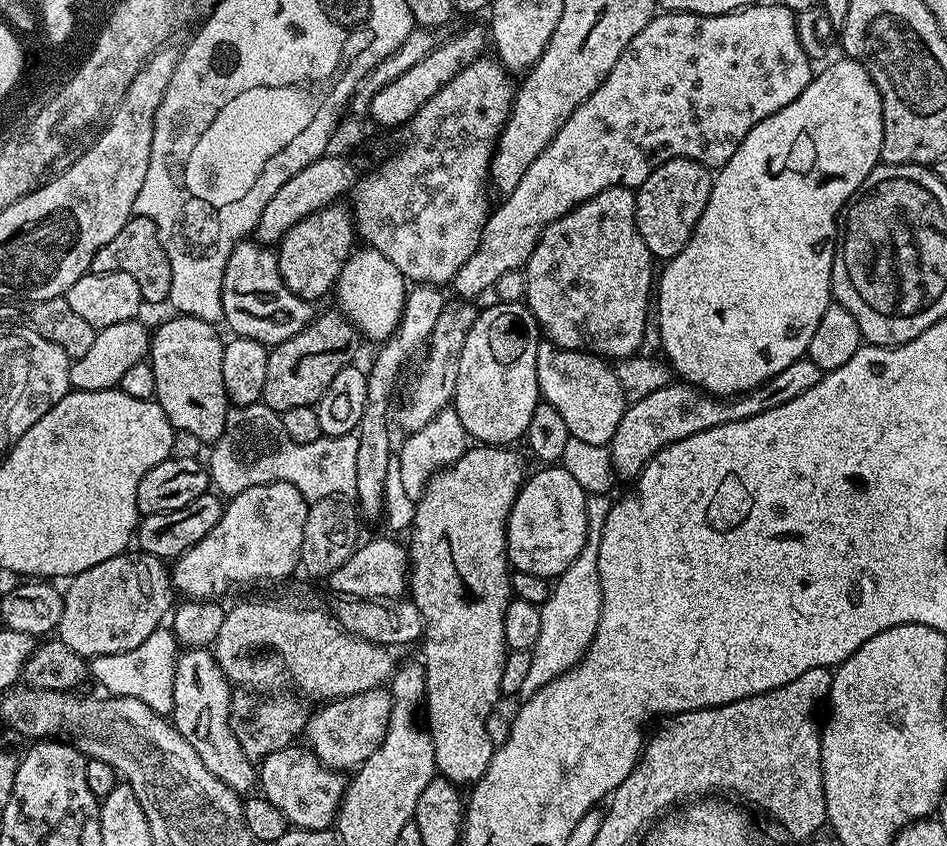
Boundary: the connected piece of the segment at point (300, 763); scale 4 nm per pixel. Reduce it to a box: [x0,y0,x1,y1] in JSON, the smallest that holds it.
[258,746,346,830]

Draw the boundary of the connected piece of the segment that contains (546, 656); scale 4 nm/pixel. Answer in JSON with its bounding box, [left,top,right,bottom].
[519,495,614,698]

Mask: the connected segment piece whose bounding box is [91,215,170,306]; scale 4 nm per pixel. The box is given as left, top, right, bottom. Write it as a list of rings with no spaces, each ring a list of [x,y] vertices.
[[[133,215],[126,226],[122,226],[122,230],[118,230],[118,234],[114,234],[114,238],[110,238],[110,242],[106,242],[102,250],[98,250],[98,254],[94,254],[91,271],[98,274],[130,274],[130,278],[138,282],[138,290],[144,304],[148,306],[163,305],[170,294],[170,258],[160,241],[158,226],[154,226],[154,222],[150,222],[150,218],[145,216]]]

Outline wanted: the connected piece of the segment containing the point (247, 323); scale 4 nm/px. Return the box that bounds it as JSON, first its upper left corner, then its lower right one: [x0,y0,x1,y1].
[220,238,314,346]

